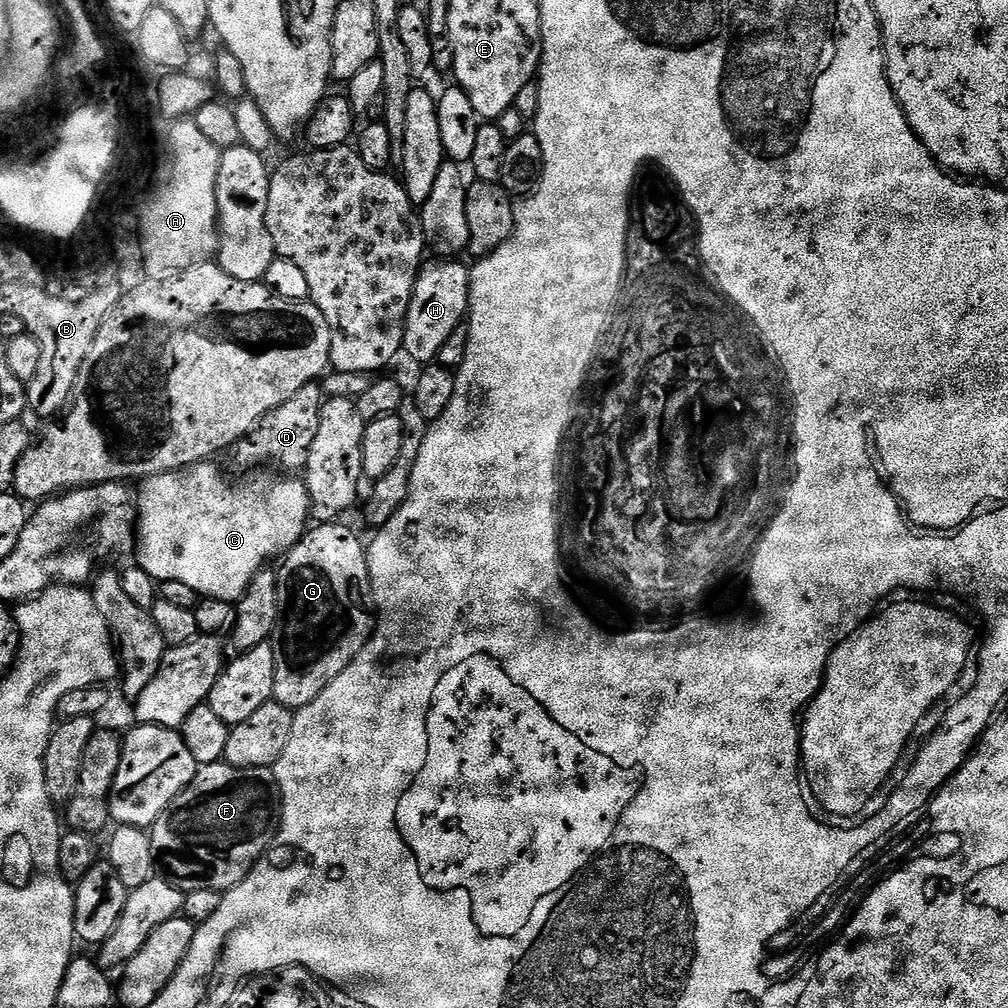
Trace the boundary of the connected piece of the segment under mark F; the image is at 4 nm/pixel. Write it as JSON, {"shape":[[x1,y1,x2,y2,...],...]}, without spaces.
{"shape":[[226,763,206,764,197,771,195,778,189,782,182,791,174,798,174,802,170,802,170,806,166,811,156,819,156,823,150,829,152,838,152,849,156,855,156,862,159,871,162,873,163,879,169,882,181,892,187,894,194,890,214,890,221,894,228,891,236,884,248,877,250,870,263,858,265,852,272,846,277,832,280,831,280,813,282,811,282,801,280,798,280,783,272,768,235,768]]}

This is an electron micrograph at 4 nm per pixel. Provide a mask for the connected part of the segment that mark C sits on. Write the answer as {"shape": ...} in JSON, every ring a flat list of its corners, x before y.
{"shape":[[201,462,179,472,163,472,161,476,147,477,139,488,136,518,138,543,134,556,140,559,141,570,153,576,156,582,182,582,200,598,240,601,253,580,263,573,260,571,264,563,275,556,283,557,301,540,312,516,312,499,303,479,276,480,261,496,240,496,239,490,220,473,216,462]]}

